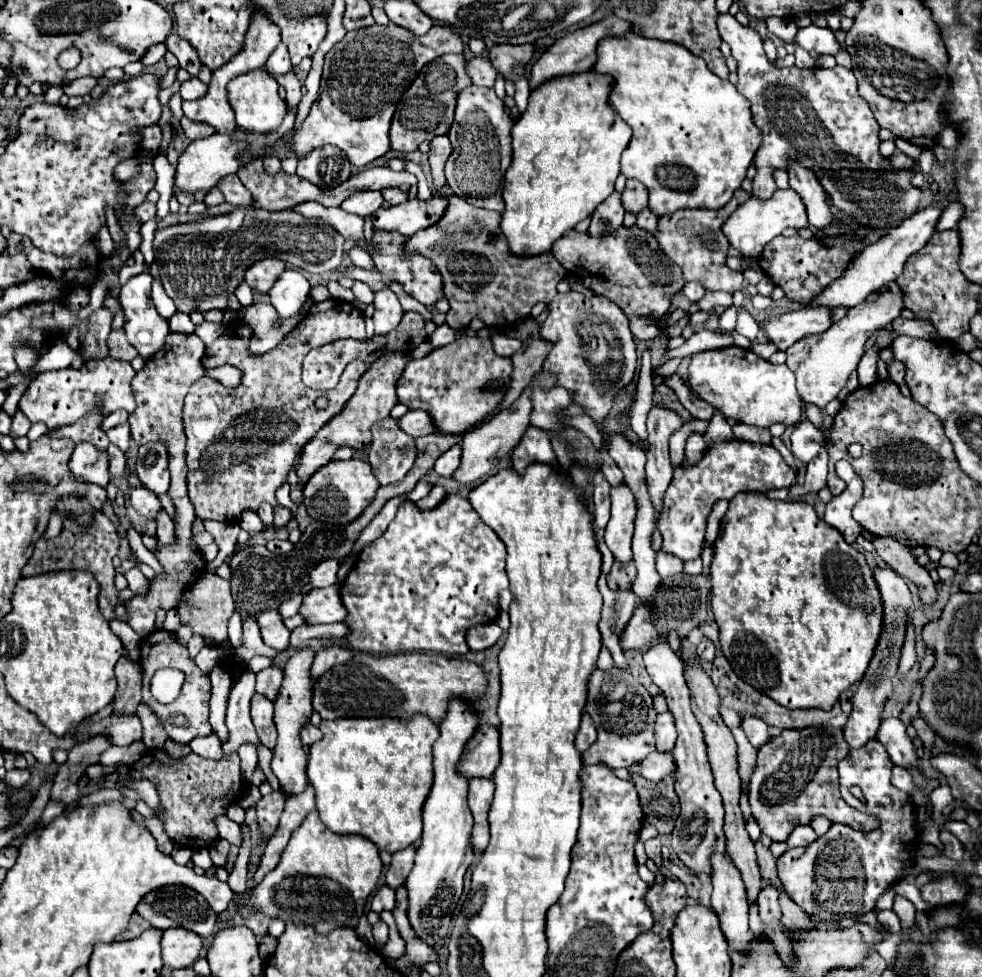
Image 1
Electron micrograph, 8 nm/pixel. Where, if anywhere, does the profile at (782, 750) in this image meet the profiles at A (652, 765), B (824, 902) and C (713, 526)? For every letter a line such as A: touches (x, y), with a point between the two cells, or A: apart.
A: apart
B: touches (852, 805)
C: apart

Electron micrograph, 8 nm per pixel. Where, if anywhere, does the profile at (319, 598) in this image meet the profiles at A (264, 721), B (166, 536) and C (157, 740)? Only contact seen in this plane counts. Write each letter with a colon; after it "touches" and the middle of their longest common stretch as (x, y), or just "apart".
A: apart
B: apart
C: apart

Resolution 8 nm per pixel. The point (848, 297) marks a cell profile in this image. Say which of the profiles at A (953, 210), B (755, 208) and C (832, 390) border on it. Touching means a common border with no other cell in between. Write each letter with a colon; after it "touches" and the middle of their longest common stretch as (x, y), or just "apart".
A: touches (937, 220)
B: apart
C: touches (885, 284)

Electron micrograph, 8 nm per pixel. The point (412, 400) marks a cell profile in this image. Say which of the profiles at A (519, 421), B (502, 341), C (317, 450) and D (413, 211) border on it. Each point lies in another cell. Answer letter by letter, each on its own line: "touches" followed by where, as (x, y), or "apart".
A: touches (474, 427)
B: touches (497, 352)
C: touches (399, 378)
D: apart

